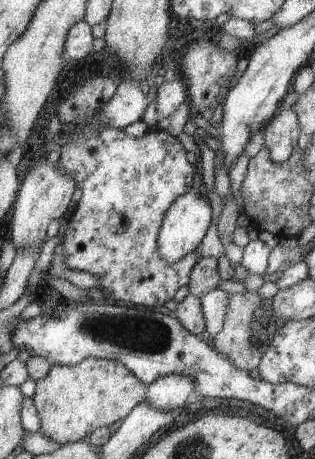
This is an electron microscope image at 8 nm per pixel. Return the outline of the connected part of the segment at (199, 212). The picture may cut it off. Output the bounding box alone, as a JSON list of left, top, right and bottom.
[160,186,214,265]

